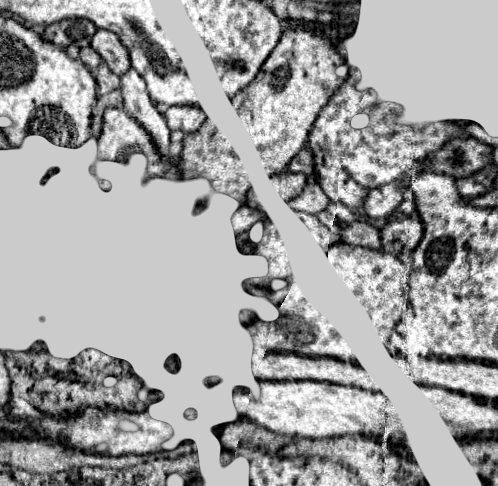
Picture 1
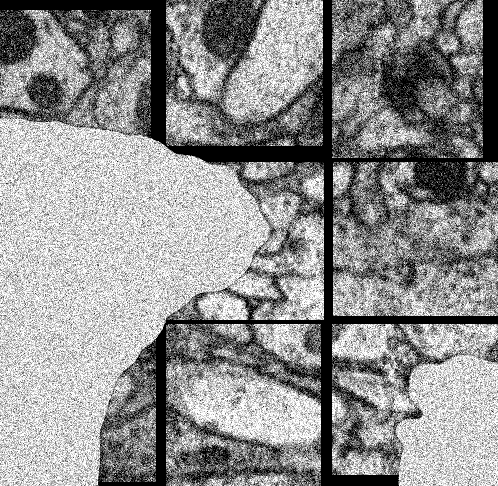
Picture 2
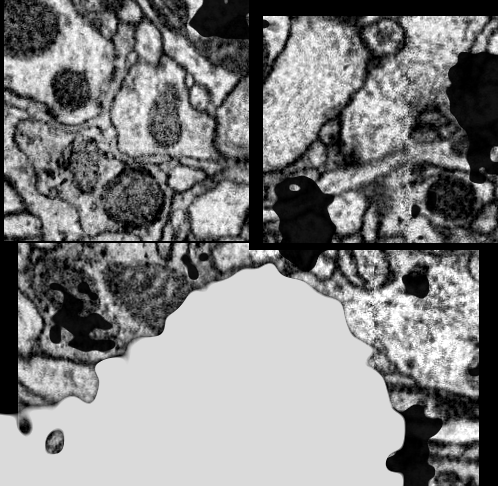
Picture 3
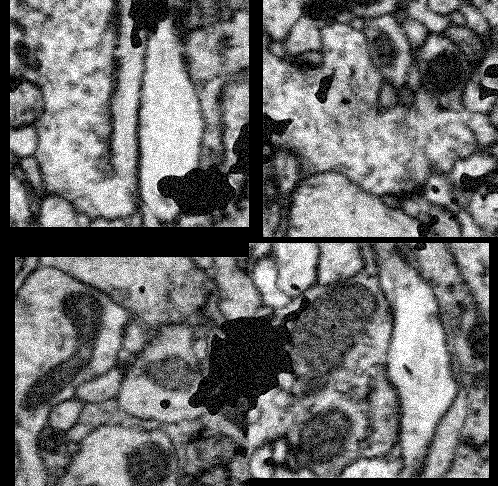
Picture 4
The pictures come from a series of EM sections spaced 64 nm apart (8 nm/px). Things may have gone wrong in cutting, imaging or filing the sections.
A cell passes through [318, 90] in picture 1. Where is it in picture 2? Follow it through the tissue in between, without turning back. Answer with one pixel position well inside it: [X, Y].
[312, 15]

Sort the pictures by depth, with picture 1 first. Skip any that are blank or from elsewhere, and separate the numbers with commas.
1, 4, 3, 2

